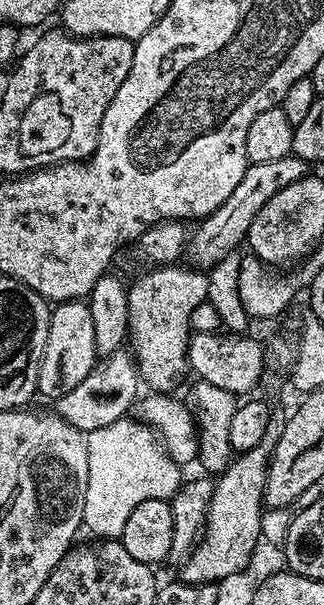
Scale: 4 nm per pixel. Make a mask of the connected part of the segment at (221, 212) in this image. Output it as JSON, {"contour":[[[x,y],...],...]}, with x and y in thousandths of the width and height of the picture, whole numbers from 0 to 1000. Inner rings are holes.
{"contour":[[[904,255],[861,261],[855,268],[769,269],[738,306],[716,314],[713,326],[657,354],[627,359],[602,375],[605,383],[590,385],[574,415],[583,435],[605,445],[645,446],[667,433],[679,433],[679,426],[719,421],[735,413],[731,408],[756,402],[778,364],[790,354],[802,354],[815,334],[827,334],[827,327],[840,327],[840,321],[858,321],[877,307],[948,289],[948,284],[944,266]]]}

